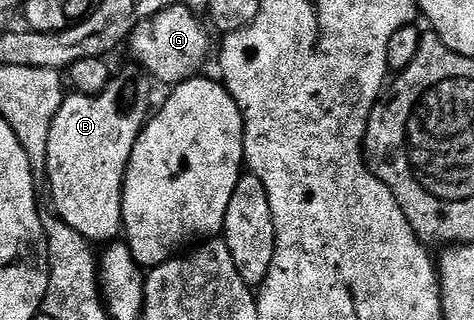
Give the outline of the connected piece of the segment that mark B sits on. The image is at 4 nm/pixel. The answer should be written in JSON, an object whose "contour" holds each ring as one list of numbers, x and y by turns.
{"contour":[[134,68,131,69,125,70,120,77,119,74,112,76,105,91,97,95,72,92,64,96,61,107,49,127,45,176,47,185,51,188,51,201,55,204,54,212,89,243,114,242,123,228,123,180,139,132,149,120,147,104,151,101,152,85,146,76,140,75]]}

